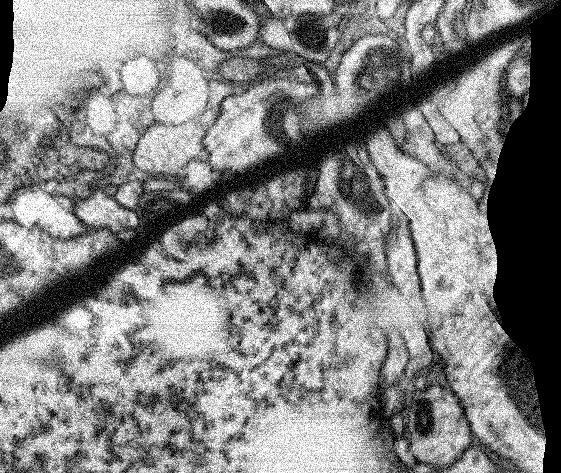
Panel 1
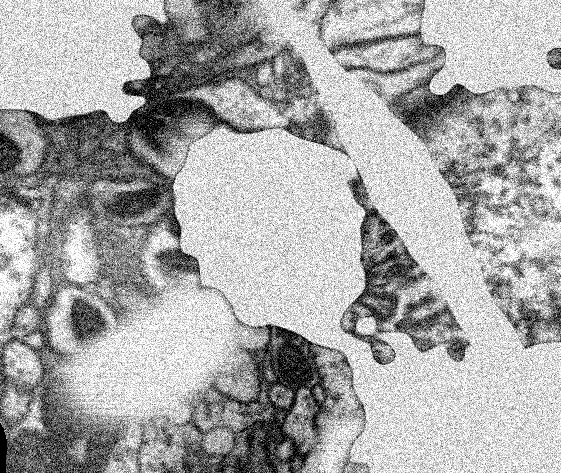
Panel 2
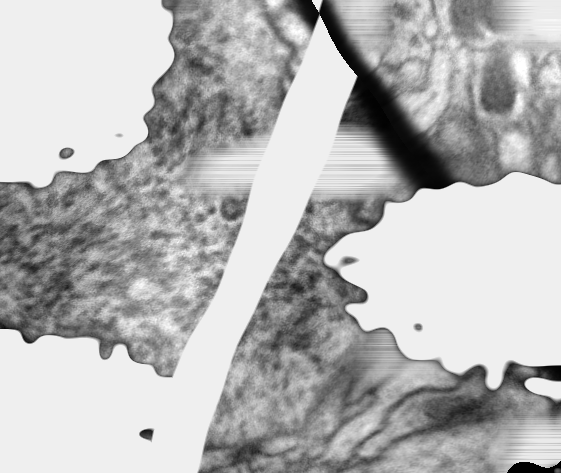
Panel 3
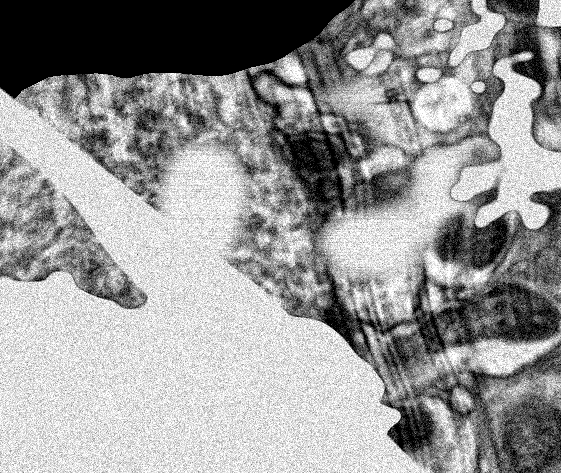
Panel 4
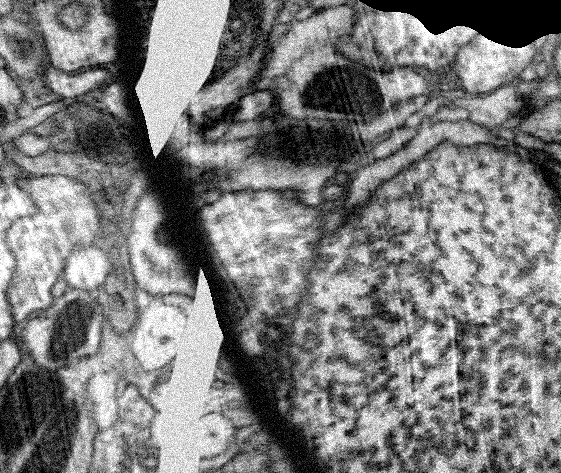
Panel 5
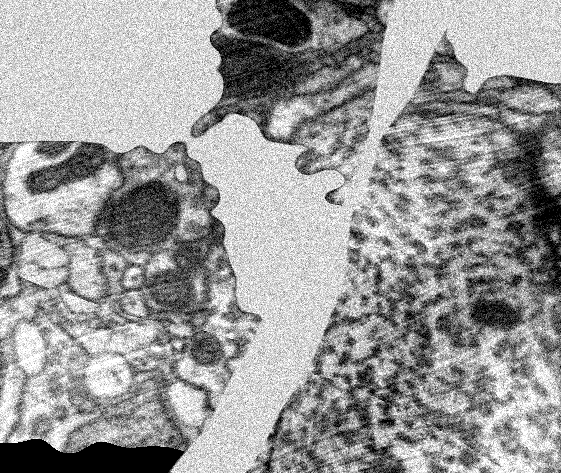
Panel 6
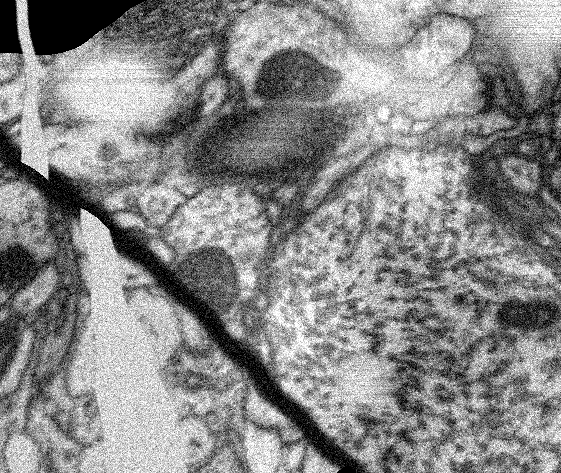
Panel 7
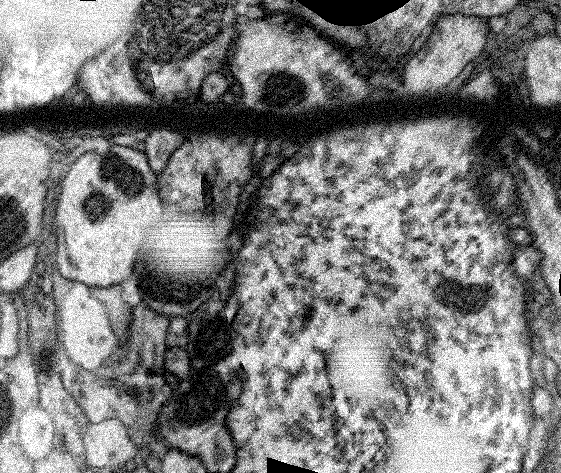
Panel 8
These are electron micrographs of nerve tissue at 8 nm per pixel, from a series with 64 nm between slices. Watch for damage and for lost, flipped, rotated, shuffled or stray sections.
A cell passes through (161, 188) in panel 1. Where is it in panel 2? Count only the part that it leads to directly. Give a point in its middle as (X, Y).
(267, 370)

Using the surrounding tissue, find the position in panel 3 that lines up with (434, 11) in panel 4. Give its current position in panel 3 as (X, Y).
(421, 18)

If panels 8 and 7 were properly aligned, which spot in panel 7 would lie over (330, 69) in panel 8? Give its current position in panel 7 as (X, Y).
(325, 44)

